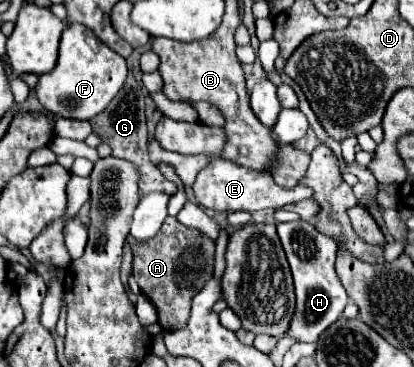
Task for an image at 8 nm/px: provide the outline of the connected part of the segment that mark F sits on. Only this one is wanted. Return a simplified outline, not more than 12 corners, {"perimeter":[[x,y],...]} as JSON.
{"perimeter":[[70,23],[36,95],[46,111],[92,119],[118,95],[126,59]]}

